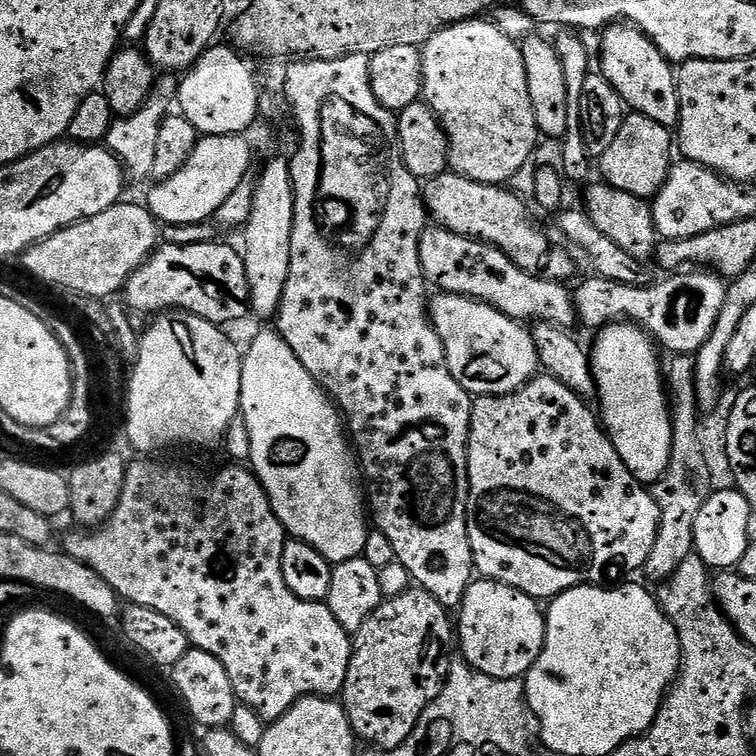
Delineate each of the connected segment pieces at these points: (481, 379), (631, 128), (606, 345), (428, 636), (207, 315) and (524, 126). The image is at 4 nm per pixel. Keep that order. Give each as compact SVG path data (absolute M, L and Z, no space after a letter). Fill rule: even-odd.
M453 292L436 294L436 297L431 297L430 300L430 319L444 347L444 357L450 374L454 374L454 382L458 382L458 386L462 386L462 390L466 390L473 398L505 396L516 392L541 371L531 331L523 323L511 320L506 314L491 308L489 304L471 300L468 296L455 296Z
M628 114L618 134L614 134L614 142L610 142L606 154L598 158L603 179L612 188L626 190L626 194L634 194L641 198L656 195L668 177L668 169L674 163L674 136L669 129L658 122L639 114Z
M627 322L607 324L599 329L596 345L590 348L590 365L595 380L596 396L600 400L599 411L602 413L602 424L612 439L618 458L626 462L626 470L634 474L639 484L651 486L658 482L667 467L670 466L672 448L672 413L669 407L669 393L666 391L666 380L662 375L662 364L656 357L657 345L651 336L642 328Z
M410 586L402 594L387 597L374 610L374 614L370 614L370 618L366 618L366 622L357 632L354 633L352 641L352 657L350 658L350 666L346 670L346 682L344 683L344 691L342 693L342 703L344 712L348 715L348 721L352 727L352 731L356 733L361 741L364 740L368 744L377 744L381 750L397 748L402 746L402 742L406 742L406 738L410 736L414 730L414 726L418 722L418 718L426 710L426 706L430 706L430 702L434 702L434 698L438 698L438 694L444 689L444 681L448 678L448 665L450 663L450 655L448 656L448 643L454 640L454 624L448 621L450 616L449 609L444 608L436 601L427 590L419 586Z
M161 243L124 283L123 303L136 312L189 312L217 326L229 326L244 315L247 317L250 305L244 257L230 245L216 243L190 246Z
M477 18L474 20L463 20L457 24L451 24L449 28L439 28L427 42L422 46L420 53L420 91L422 93L423 103L427 104L440 125L444 128L445 134L448 135L448 162L451 171L465 176L474 182L483 184L507 185L511 176L516 176L524 168L524 163L532 156L532 151L536 148L538 133L536 130L536 119L534 118L534 108L530 106L528 98L528 88L525 86L525 66L523 63L523 53L520 51L517 41L511 40L496 30L487 19Z

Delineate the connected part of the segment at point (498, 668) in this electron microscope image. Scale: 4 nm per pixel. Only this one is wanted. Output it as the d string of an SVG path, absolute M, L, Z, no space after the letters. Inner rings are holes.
M483 578L473 579L458 609L459 655L476 672L499 680L527 677L538 654L542 654L546 616L533 596L514 590L514 586Z

